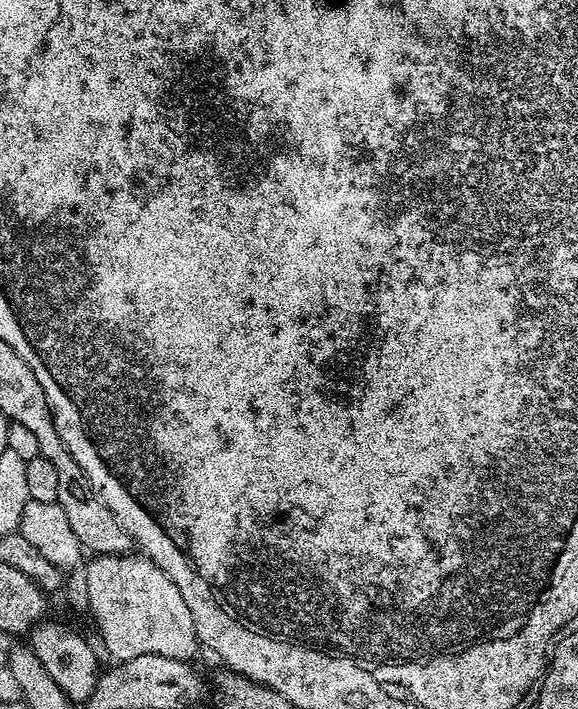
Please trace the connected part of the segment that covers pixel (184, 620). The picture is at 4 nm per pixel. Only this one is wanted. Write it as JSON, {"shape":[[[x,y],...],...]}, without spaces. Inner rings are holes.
{"shape":[[[125,554],[122,556],[93,555],[92,561],[86,564],[87,593],[89,594],[87,611],[96,619],[96,628],[100,631],[100,640],[104,648],[113,656],[113,661],[121,661],[142,655],[165,655],[175,660],[193,659],[198,641],[194,618],[190,618],[190,610],[186,606],[182,594],[178,594],[178,586],[170,582],[162,569],[153,560],[143,554]]]}

